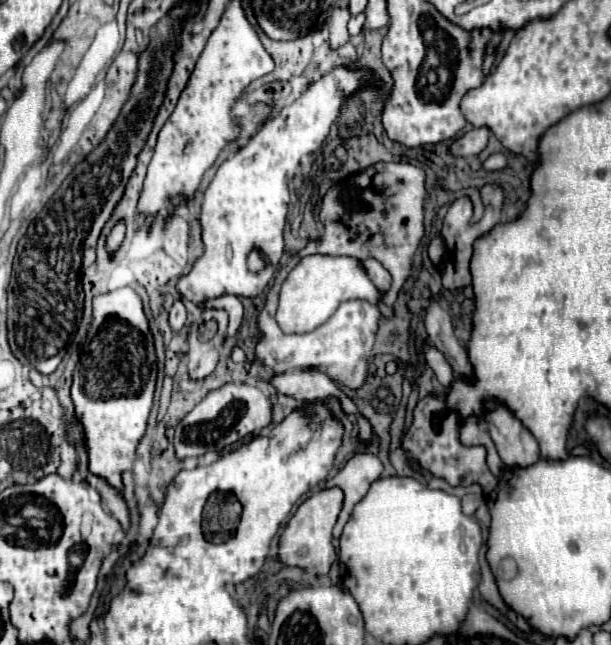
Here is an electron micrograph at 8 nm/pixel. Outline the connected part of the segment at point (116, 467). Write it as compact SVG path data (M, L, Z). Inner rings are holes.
M120 288L100 294L92 304L94 320L74 370L72 400L76 414L84 424L90 472L122 490L126 502L134 502L132 464L136 460L136 448L146 434L158 378L154 336L150 334L150 322L136 290Z

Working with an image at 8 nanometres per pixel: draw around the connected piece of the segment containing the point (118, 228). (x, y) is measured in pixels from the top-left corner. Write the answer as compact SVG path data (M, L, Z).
M118 222L114 228L111 229L109 235L106 239L106 248L108 248L108 252L110 252L110 256L114 256L114 254L119 250L126 232L126 224L125 222Z

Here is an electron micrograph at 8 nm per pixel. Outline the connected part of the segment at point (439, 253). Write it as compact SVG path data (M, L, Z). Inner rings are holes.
M442 238L432 240L432 244L430 244L430 248L428 248L428 254L430 254L434 266L440 266L440 262L442 262L442 258L444 258L444 244L442 244Z

